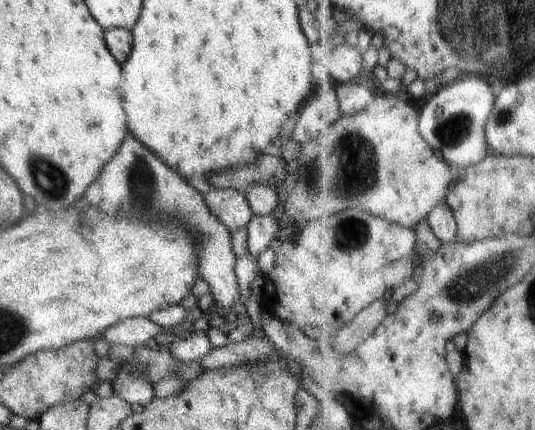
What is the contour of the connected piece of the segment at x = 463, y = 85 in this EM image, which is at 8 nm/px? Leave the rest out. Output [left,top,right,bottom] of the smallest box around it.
[420,74,497,174]

